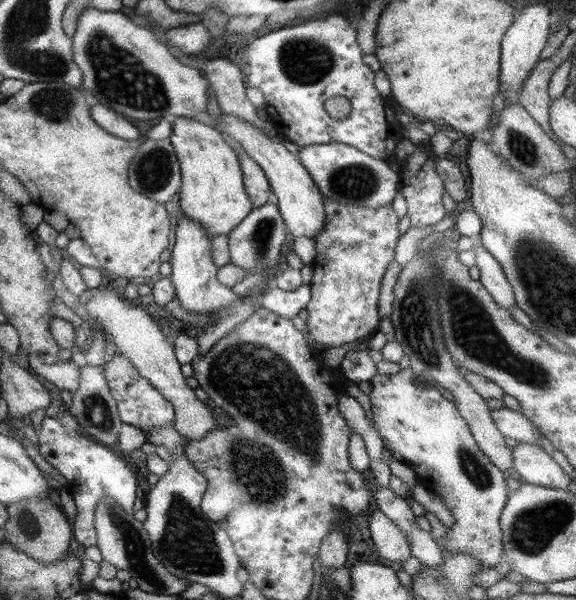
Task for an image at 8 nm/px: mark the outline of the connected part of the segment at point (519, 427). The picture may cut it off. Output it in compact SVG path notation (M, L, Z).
M502 407L489 410L489 415L491 415L491 421L495 423L497 430L511 444L520 442L537 445L540 433L535 425L525 418L520 411Z

